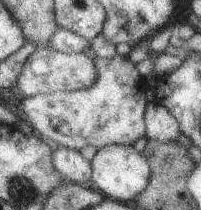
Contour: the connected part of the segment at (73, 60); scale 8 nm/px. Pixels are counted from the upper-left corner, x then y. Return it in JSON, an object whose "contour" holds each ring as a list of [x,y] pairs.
{"contour":[[[48,45],[37,46],[37,50],[29,55],[18,78],[18,88],[25,97],[88,89],[95,84],[98,77],[94,60],[85,53],[67,54]]]}

